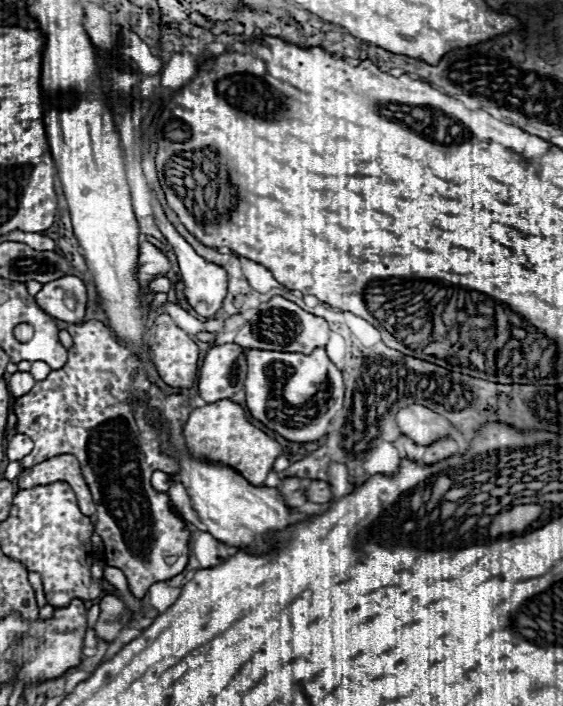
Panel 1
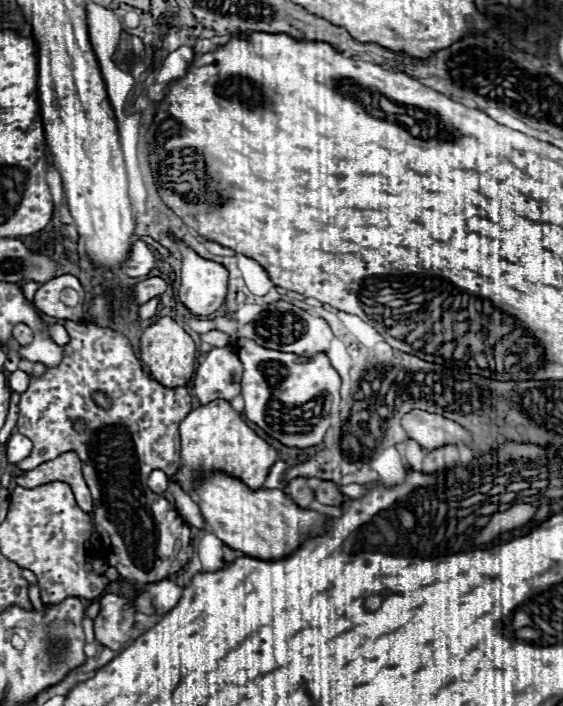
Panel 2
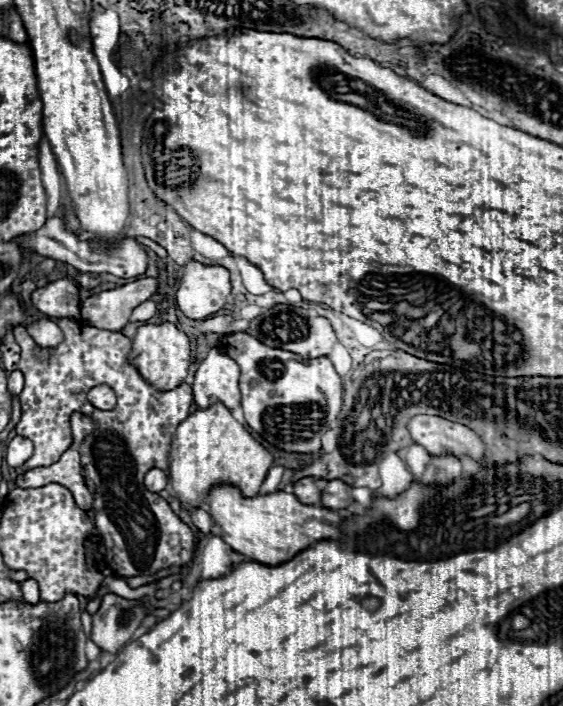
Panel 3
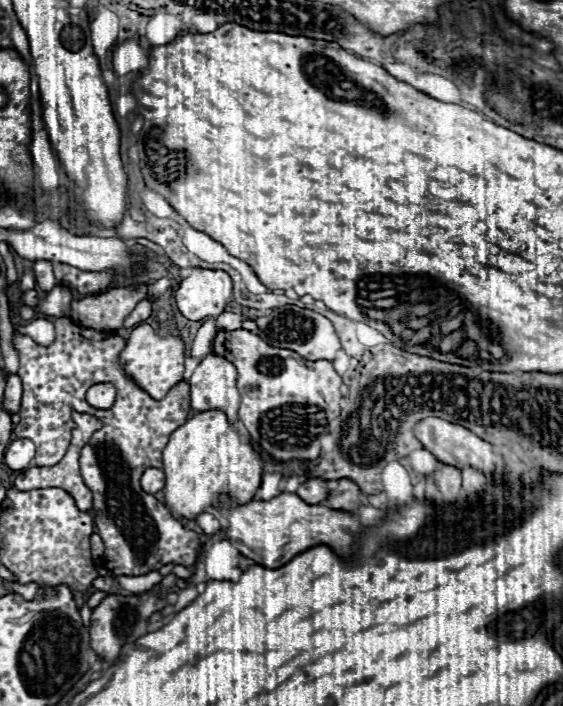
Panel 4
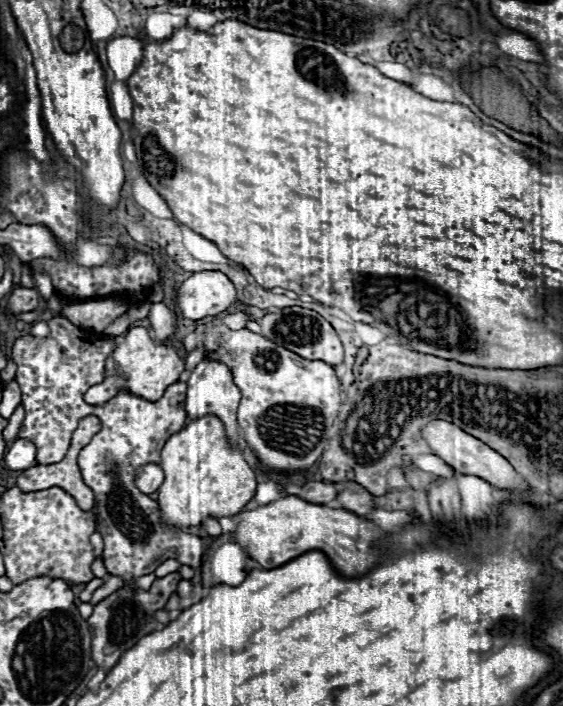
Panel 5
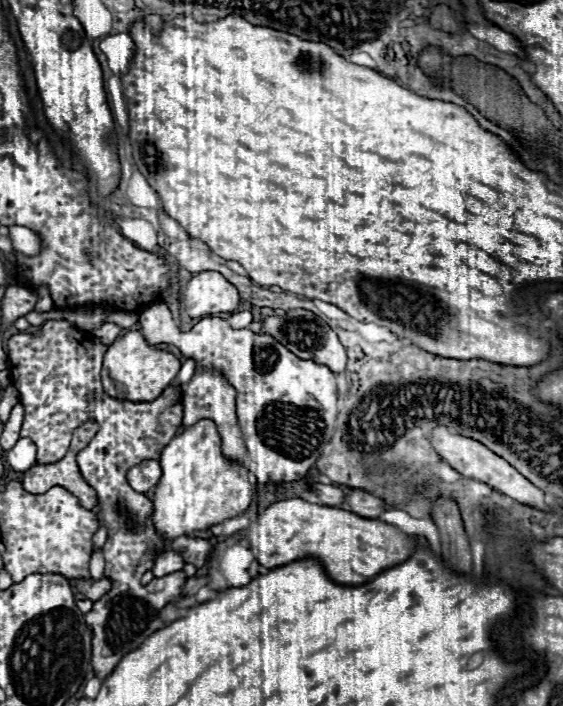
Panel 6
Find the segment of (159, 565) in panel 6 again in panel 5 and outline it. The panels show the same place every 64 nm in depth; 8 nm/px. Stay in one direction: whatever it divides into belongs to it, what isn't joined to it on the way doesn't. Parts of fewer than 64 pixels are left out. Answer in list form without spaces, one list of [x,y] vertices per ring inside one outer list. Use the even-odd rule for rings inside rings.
[[[170,558],[170,560],[166,560],[166,562],[162,562],[162,564],[160,564],[158,568],[156,568],[156,572],[154,572],[154,574],[156,574],[158,578],[160,578],[160,576],[168,576],[168,574],[172,574],[172,572],[176,572],[176,570],[178,570],[180,566],[182,566],[182,564],[180,564],[178,560],[172,560],[172,558]]]

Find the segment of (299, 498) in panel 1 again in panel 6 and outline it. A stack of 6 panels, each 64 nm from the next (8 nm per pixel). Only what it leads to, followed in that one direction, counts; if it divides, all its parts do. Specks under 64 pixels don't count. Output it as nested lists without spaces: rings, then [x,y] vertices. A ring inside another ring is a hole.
[[[316,484],[316,494],[324,506],[342,506],[344,492],[332,484]]]

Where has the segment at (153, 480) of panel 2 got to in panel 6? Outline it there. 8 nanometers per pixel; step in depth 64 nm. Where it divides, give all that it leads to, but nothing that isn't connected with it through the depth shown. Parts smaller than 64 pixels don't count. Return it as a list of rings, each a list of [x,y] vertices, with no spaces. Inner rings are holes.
[[[152,460],[152,468],[144,468],[140,464],[128,470],[128,482],[138,492],[150,492],[160,482],[160,476],[162,476],[160,464],[156,464],[154,460]]]

